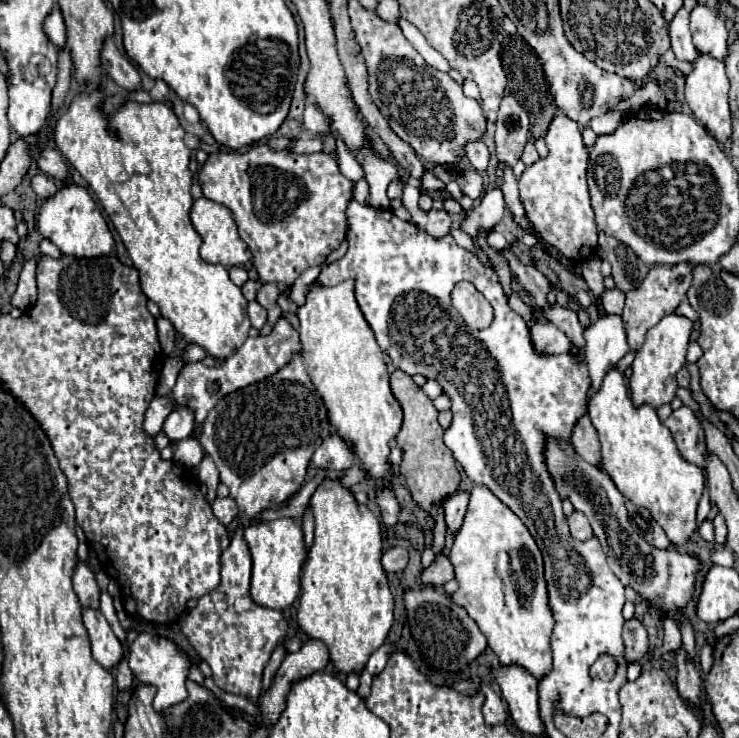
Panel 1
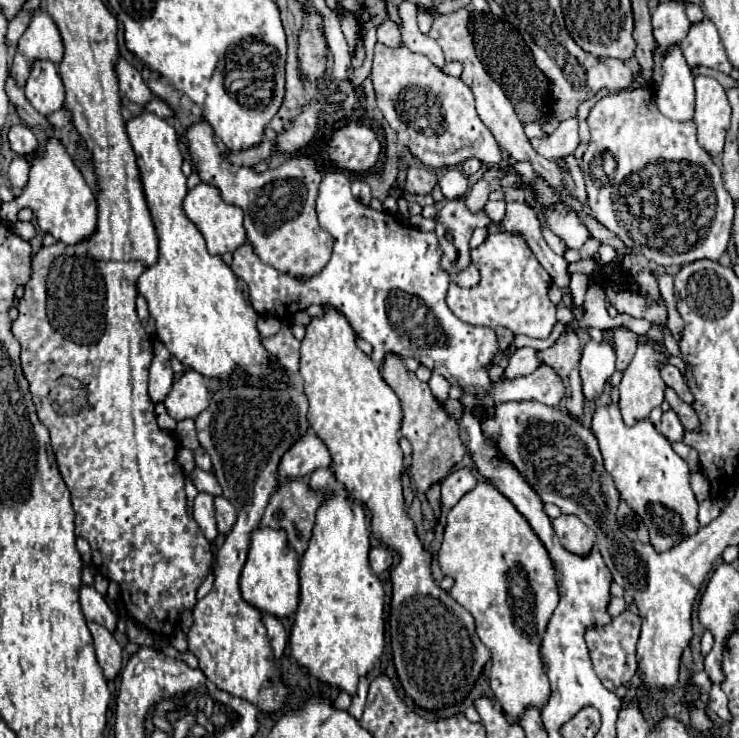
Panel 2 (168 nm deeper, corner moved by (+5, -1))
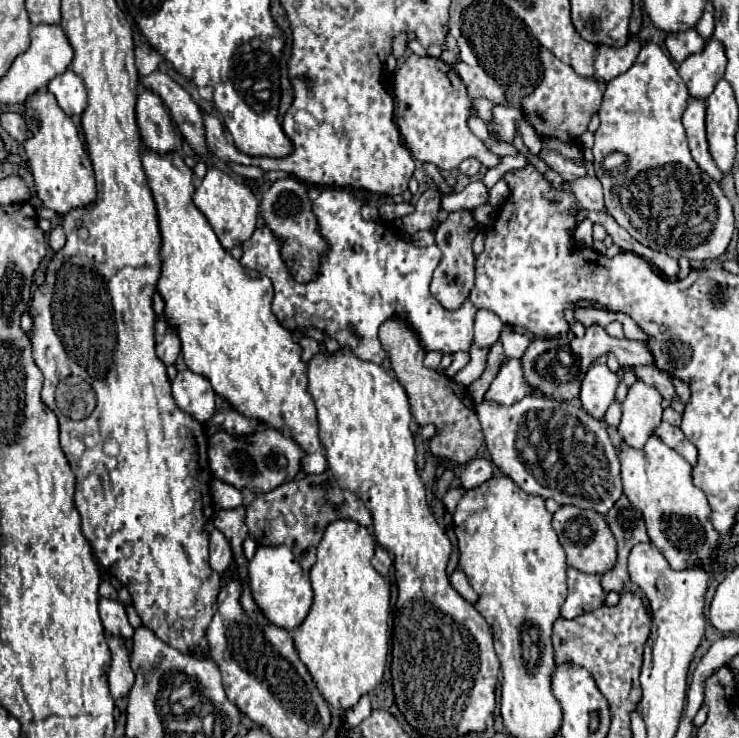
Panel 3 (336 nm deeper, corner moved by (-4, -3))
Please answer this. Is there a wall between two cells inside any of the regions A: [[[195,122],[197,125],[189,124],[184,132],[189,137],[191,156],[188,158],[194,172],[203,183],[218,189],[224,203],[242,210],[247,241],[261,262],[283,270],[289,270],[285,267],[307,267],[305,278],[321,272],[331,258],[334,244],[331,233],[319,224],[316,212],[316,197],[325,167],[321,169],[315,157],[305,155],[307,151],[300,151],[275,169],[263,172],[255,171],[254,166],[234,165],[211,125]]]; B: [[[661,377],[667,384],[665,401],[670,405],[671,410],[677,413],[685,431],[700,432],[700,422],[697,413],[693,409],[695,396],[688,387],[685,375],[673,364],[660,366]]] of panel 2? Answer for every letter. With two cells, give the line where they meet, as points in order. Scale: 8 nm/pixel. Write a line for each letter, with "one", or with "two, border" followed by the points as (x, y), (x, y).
A: one
B: two, border (668, 388), (672, 388), (683, 400), (692, 406)

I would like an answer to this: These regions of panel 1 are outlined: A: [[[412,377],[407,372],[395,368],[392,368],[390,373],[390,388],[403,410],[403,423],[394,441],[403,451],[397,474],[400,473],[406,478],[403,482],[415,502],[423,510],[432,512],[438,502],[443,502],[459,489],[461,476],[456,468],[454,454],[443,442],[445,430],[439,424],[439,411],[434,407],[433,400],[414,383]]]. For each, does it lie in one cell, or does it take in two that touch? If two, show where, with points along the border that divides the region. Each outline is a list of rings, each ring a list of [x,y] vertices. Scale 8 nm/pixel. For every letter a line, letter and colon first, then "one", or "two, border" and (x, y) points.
A: one

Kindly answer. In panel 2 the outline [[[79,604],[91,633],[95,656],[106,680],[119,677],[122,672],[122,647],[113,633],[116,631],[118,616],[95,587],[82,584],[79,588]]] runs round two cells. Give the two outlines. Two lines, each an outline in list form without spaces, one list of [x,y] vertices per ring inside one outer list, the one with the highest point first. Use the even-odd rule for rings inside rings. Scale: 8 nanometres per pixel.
[[[82,584],[79,588],[79,604],[86,620],[103,625],[112,634],[116,631],[118,616],[95,587]]]
[[[86,620],[86,622],[93,639],[97,662],[103,670],[106,680],[113,682],[113,677],[117,679],[122,672],[122,647],[117,643],[114,635],[103,625],[94,621]]]

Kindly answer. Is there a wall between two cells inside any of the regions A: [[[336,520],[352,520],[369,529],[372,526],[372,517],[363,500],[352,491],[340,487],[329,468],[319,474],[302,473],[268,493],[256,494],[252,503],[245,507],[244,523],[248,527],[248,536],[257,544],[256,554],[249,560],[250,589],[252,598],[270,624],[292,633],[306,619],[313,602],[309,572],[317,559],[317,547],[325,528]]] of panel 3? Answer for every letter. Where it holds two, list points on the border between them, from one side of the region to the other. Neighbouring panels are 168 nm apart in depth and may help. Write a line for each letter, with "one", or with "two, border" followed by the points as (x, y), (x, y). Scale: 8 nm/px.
A: two, border (257, 546), (278, 546), (283, 544), (293, 554), (299, 566), (308, 574)

